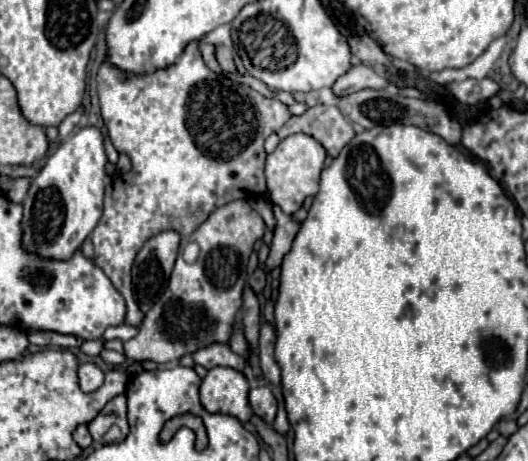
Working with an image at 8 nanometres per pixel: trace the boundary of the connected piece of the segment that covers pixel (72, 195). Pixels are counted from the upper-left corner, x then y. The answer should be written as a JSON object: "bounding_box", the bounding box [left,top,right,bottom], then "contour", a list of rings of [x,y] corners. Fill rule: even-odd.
{"bounding_box":[22,126,106,260],"contour":[[[94,126],[78,130],[64,140],[32,180],[30,190],[22,202],[22,246],[42,258],[68,260],[90,236],[102,216],[106,152],[102,132]]]}

